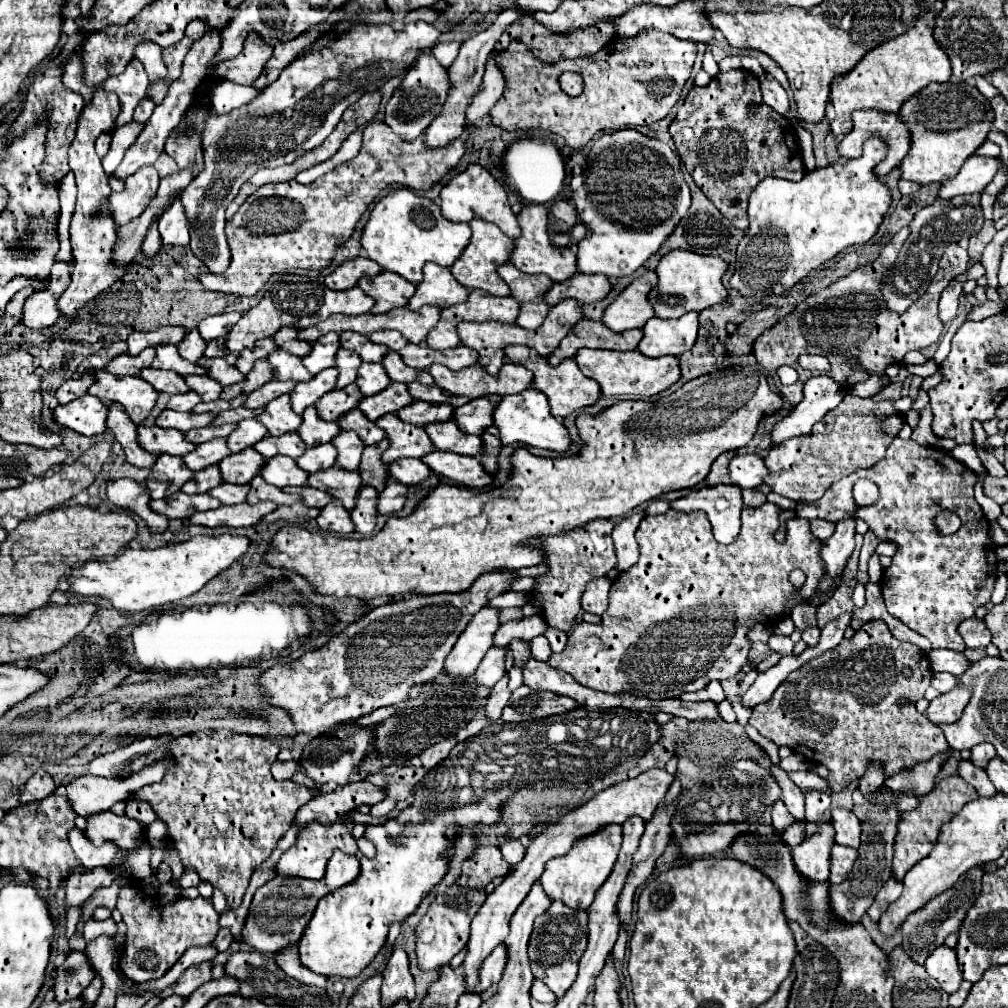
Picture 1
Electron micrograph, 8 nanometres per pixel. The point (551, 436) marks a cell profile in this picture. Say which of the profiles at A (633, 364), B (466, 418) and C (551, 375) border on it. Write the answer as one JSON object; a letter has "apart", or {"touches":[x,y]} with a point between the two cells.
{"A":"apart","B":{"touches":[493,412]},"C":{"touches":[548,402]}}

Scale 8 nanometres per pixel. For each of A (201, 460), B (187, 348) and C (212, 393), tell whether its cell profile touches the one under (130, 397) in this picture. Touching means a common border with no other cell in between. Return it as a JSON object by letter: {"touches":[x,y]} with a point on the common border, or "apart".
{"A":"apart","B":"apart","C":"apart"}

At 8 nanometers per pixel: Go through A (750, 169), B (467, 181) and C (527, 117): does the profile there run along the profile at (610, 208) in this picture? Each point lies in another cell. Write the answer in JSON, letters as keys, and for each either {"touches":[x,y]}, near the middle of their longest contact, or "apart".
{"A":{"touches":[679,159]},"B":"apart","C":{"touches":[622,127]}}

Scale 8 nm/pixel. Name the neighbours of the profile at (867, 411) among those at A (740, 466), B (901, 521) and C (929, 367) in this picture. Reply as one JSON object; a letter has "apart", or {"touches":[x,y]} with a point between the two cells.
{"A":{"touches":[766,467]},"B":{"touches":[849,474]},"C":"apart"}

